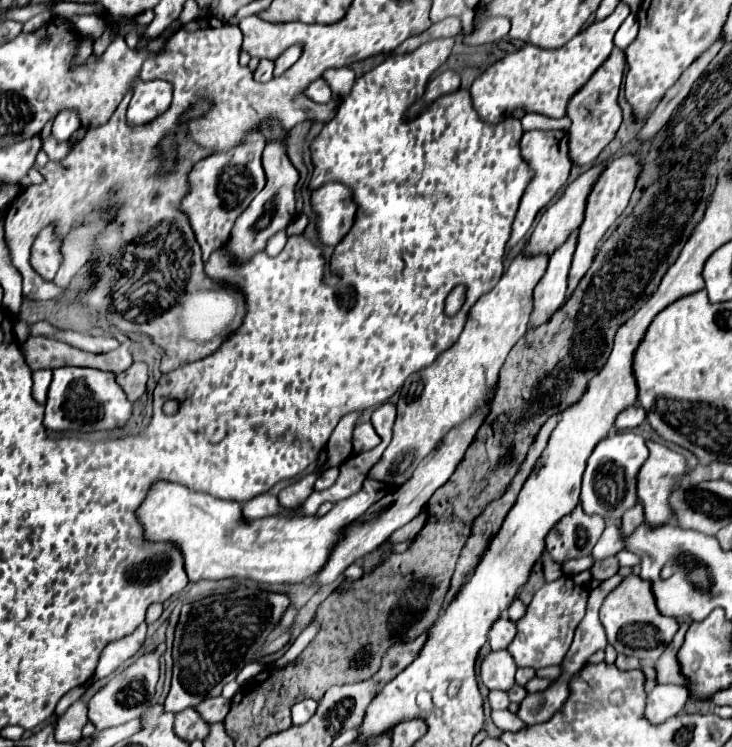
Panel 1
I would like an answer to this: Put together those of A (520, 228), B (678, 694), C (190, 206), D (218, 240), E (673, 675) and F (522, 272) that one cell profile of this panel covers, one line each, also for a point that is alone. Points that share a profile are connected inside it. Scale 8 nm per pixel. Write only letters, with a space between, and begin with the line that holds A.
A
B
C D
E
F

